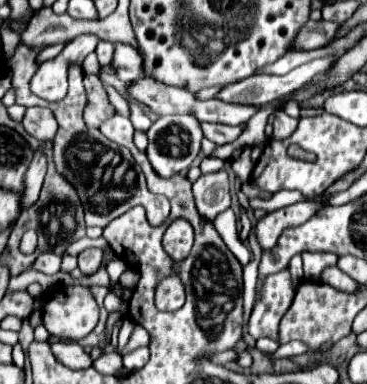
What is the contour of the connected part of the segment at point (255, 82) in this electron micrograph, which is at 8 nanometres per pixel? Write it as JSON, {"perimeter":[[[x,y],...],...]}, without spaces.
{"perimeter":[[[323,57],[309,61],[293,71],[289,71],[283,77],[277,75],[253,75],[247,79],[241,79],[239,83],[227,85],[217,99],[223,99],[227,103],[241,103],[241,105],[265,105],[271,103],[303,85],[307,85],[319,71],[327,71],[337,59],[335,57]]]}

